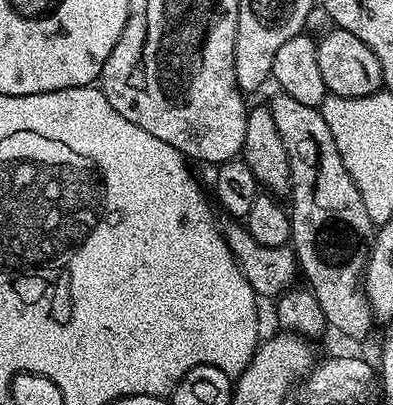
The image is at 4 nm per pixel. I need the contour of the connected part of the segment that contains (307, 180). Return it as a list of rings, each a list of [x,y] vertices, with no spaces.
[[[281,91],[275,94],[274,98],[269,98],[268,104],[290,160],[290,241],[295,255],[298,256],[301,276],[304,281],[306,277],[305,284],[310,292],[316,295],[316,303],[320,303],[324,310],[326,324],[331,330],[335,329],[346,337],[366,337],[370,328],[376,325],[374,312],[368,303],[366,292],[362,289],[362,278],[370,258],[370,246],[374,244],[374,220],[368,215],[368,207],[364,207],[364,199],[356,183],[352,183],[348,175],[348,167],[344,167],[344,159],[340,159],[340,151],[336,151],[336,139],[332,139],[332,131],[321,108],[308,107],[305,103],[292,99],[292,95]]]

